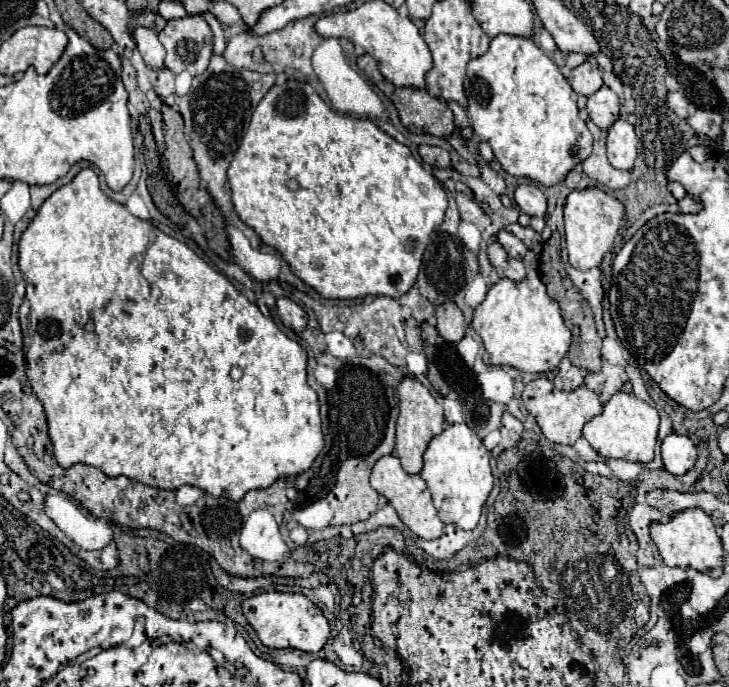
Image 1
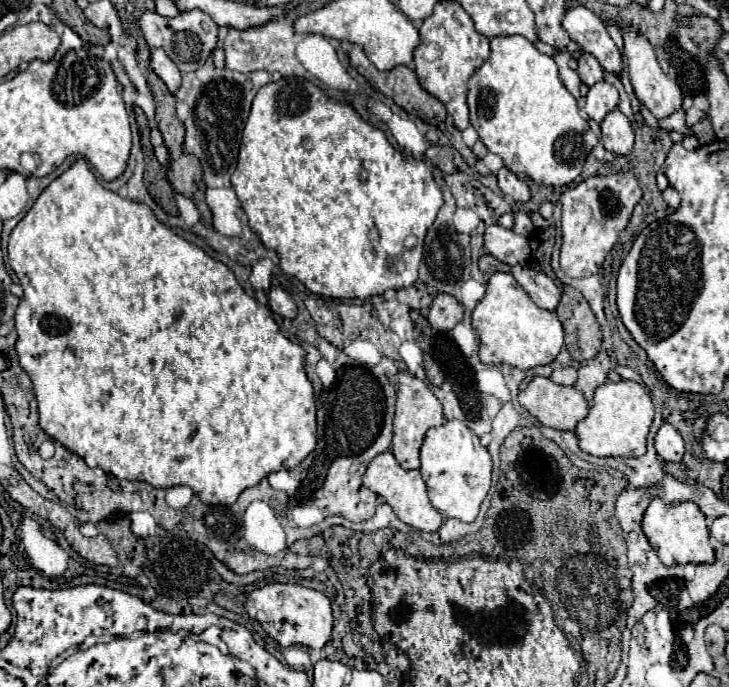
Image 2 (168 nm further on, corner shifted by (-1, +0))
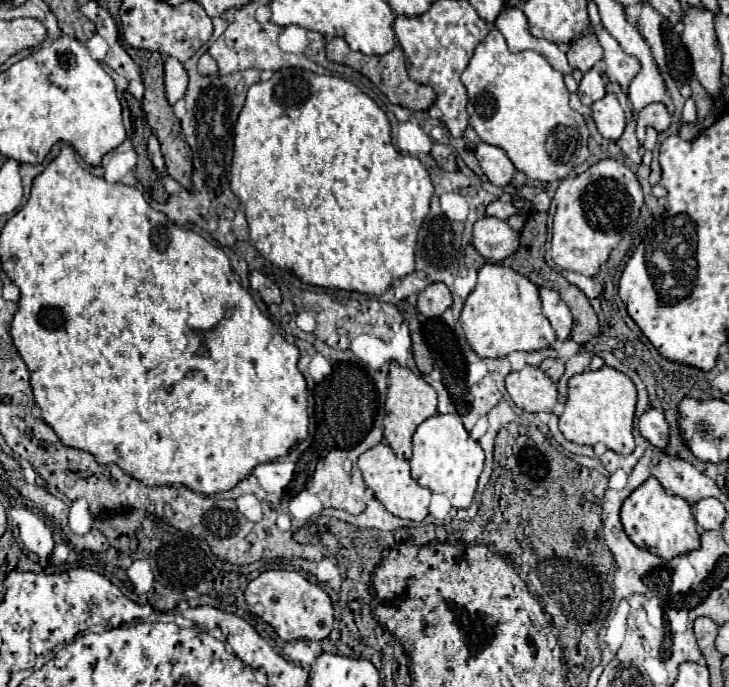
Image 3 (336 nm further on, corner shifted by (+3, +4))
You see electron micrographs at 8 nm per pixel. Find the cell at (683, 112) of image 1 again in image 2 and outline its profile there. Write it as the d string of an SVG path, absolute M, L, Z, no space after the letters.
M625 24L621 28L623 34L623 42L625 42L625 56L627 56L627 64L629 64L629 76L631 76L631 84L633 84L633 92L639 98L639 102L655 116L655 118L667 118L673 112L681 110L681 90L679 86L667 78L667 74L661 70L655 50L649 44L649 40L645 36L641 36L637 32L635 26Z

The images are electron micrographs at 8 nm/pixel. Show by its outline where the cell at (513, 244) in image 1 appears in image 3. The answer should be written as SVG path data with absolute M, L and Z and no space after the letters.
M485 216L473 226L473 246L483 258L501 262L519 248L519 232L499 218Z

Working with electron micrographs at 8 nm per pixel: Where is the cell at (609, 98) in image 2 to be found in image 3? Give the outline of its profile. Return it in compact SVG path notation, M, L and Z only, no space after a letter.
M591 70L591 72L585 72L581 84L579 84L579 98L585 106L593 106L597 100L601 100L605 96L605 82L601 78L601 74L597 70Z

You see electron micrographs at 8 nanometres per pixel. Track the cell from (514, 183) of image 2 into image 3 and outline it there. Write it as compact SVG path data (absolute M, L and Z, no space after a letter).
M477 144L477 160L493 186L507 186L517 172L509 156L497 146Z

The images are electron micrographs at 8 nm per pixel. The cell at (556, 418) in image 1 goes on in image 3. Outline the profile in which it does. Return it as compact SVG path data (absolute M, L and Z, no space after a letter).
M525 366L519 372L511 372L505 378L505 386L515 406L525 412L553 412L559 402L557 384L541 368Z

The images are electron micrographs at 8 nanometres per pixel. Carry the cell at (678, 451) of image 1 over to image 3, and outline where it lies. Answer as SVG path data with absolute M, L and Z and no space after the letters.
M649 408L639 418L639 432L659 450L665 450L669 444L669 424L665 420L665 414L657 408Z

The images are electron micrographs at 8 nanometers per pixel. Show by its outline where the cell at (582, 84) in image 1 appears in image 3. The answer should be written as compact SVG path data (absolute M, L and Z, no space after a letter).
M589 34L589 36L579 38L571 44L567 58L569 58L571 68L577 68L581 72L589 72L603 58L603 50L599 48L595 34Z

